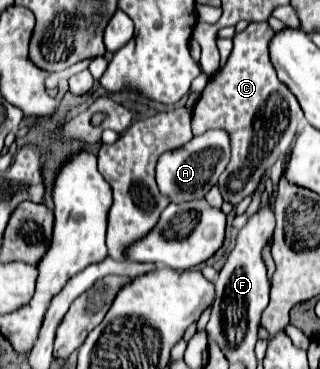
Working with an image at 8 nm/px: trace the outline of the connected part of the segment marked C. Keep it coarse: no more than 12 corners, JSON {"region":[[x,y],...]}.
{"region":[[266,22],[236,34],[192,110],[232,156],[232,206],[290,150],[304,118],[278,80]]}

